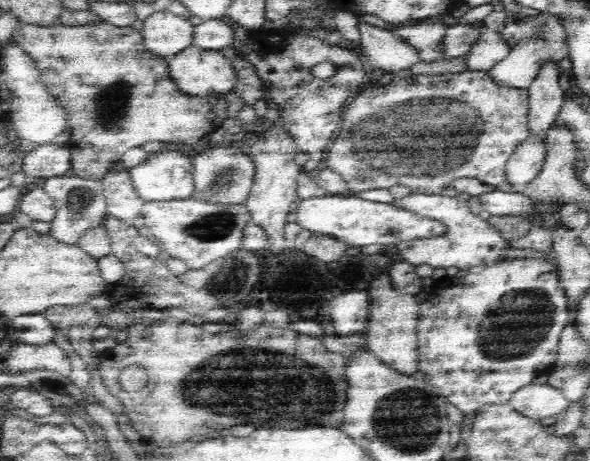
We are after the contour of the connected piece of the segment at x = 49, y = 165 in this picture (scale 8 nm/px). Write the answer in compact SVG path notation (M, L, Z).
M44 144L31 151L18 167L31 184L37 178L60 177L70 174L71 151L67 144Z

